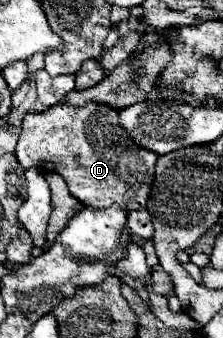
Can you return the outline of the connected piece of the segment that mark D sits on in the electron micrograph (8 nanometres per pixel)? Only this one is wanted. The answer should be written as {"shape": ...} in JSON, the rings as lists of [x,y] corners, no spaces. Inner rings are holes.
{"shape":[[[88,102],[86,106],[56,104],[44,112],[26,114],[16,146],[22,168],[36,168],[42,174],[60,174],[72,196],[90,208],[108,208],[118,202],[124,210],[140,210],[148,202],[152,188],[152,168],[158,154],[138,146],[120,128],[118,110],[108,104]]]}

